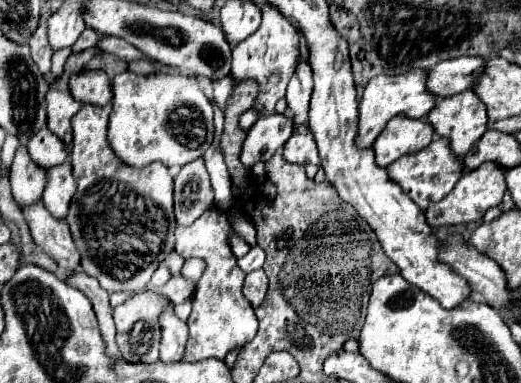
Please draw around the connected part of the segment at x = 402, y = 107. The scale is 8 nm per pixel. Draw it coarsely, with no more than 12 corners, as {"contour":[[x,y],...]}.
{"contour":[[427,72],[379,74],[359,100],[359,146],[395,114],[425,118]]}

